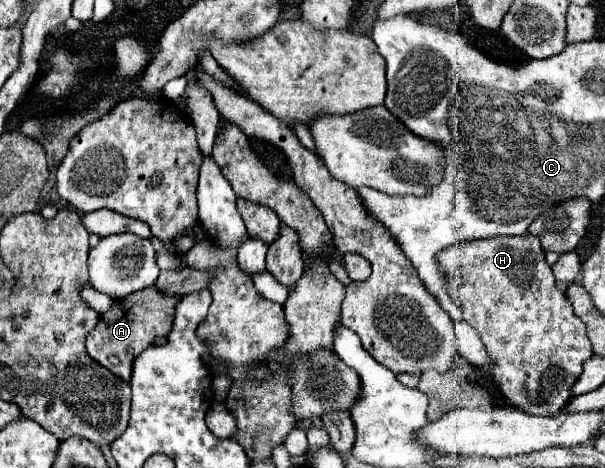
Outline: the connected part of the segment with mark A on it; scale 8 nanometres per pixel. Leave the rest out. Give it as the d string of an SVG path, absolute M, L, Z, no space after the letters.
M153 285L145 287L143 291L125 295L123 299L115 299L115 307L111 307L107 315L99 315L99 323L87 335L87 353L111 373L119 375L123 381L131 381L133 359L149 345L155 345L157 337L167 337L171 333L179 299L179 295L171 297L163 295L163 291L155 291Z

